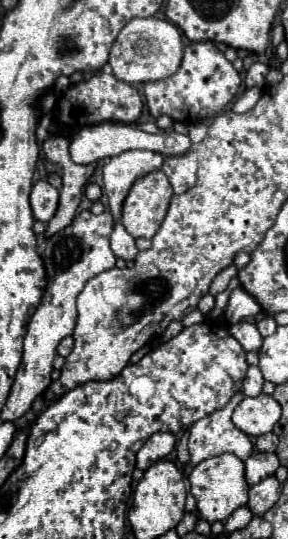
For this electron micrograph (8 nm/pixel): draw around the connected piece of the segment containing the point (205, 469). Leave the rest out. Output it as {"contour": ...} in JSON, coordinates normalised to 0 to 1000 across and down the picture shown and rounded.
{"contour":[[[778,840],[757,848],[729,848],[681,863],[653,885],[660,911],[688,937],[694,963],[743,970],[743,967],[785,967],[813,944],[861,933],[861,896],[847,889],[847,859],[813,848],[806,840]]]}

